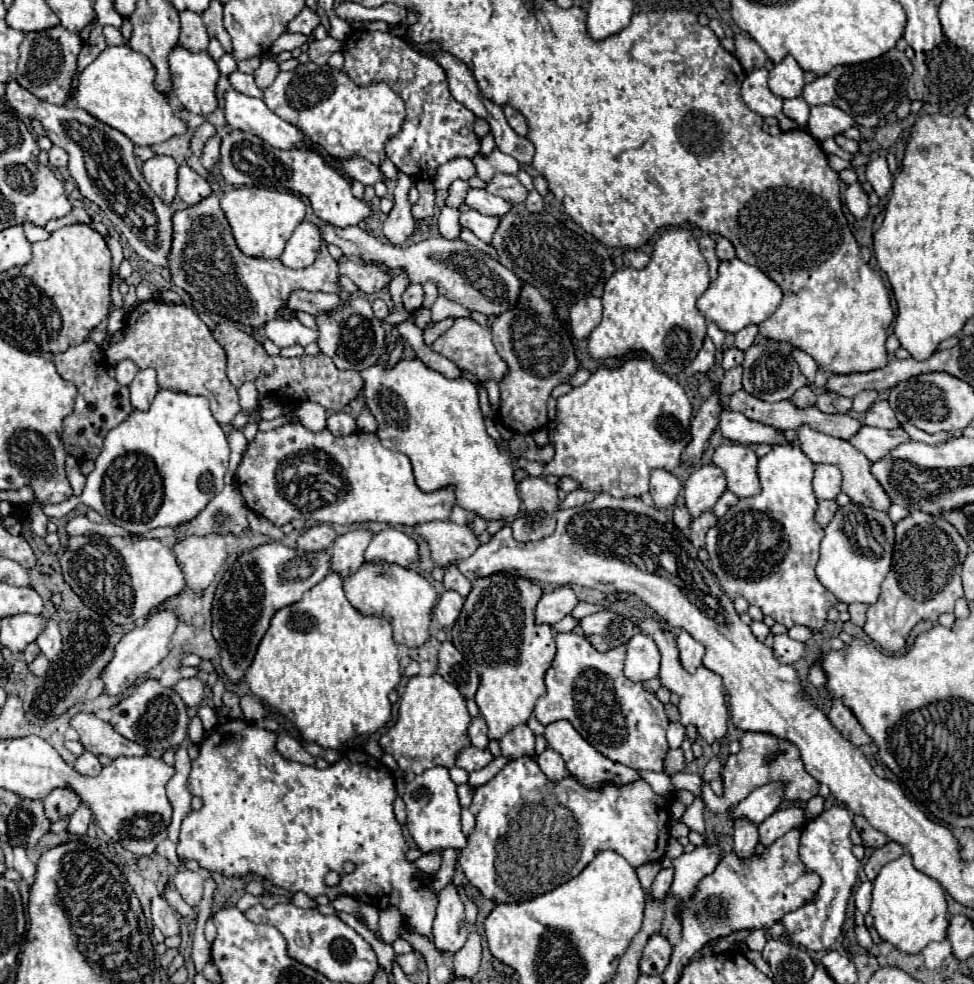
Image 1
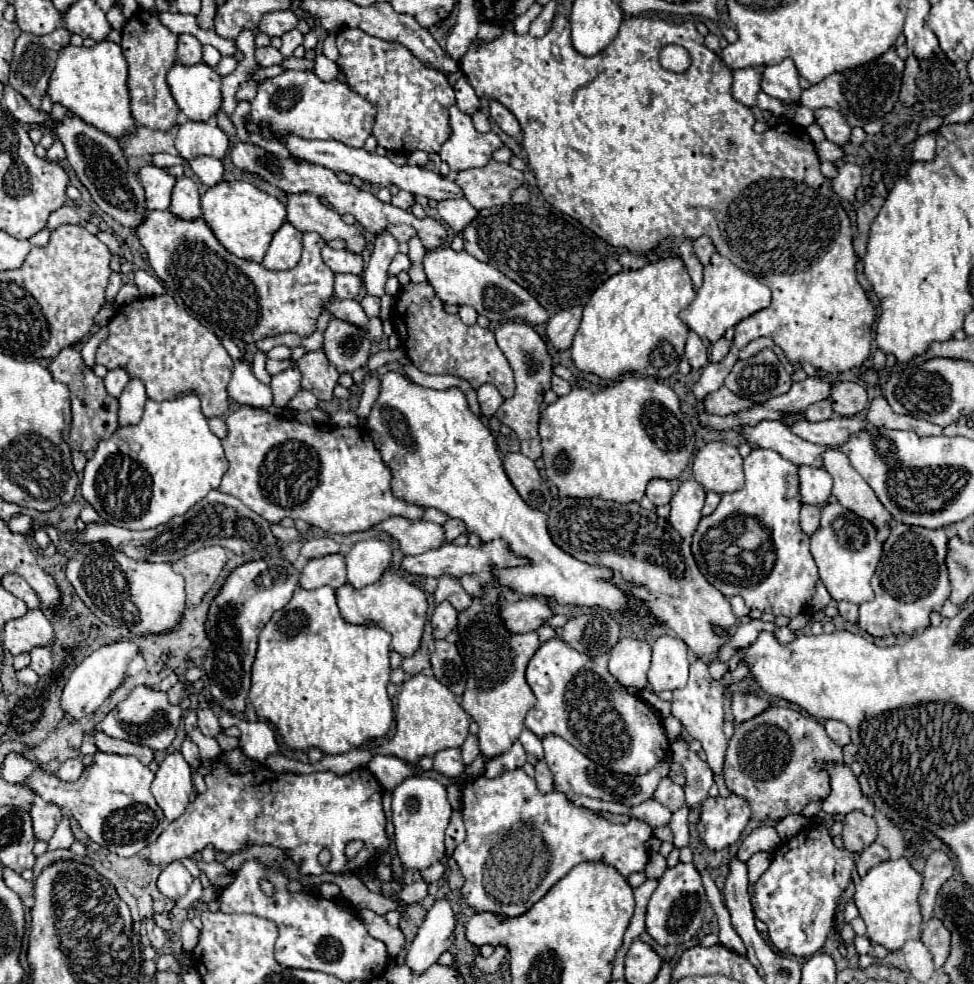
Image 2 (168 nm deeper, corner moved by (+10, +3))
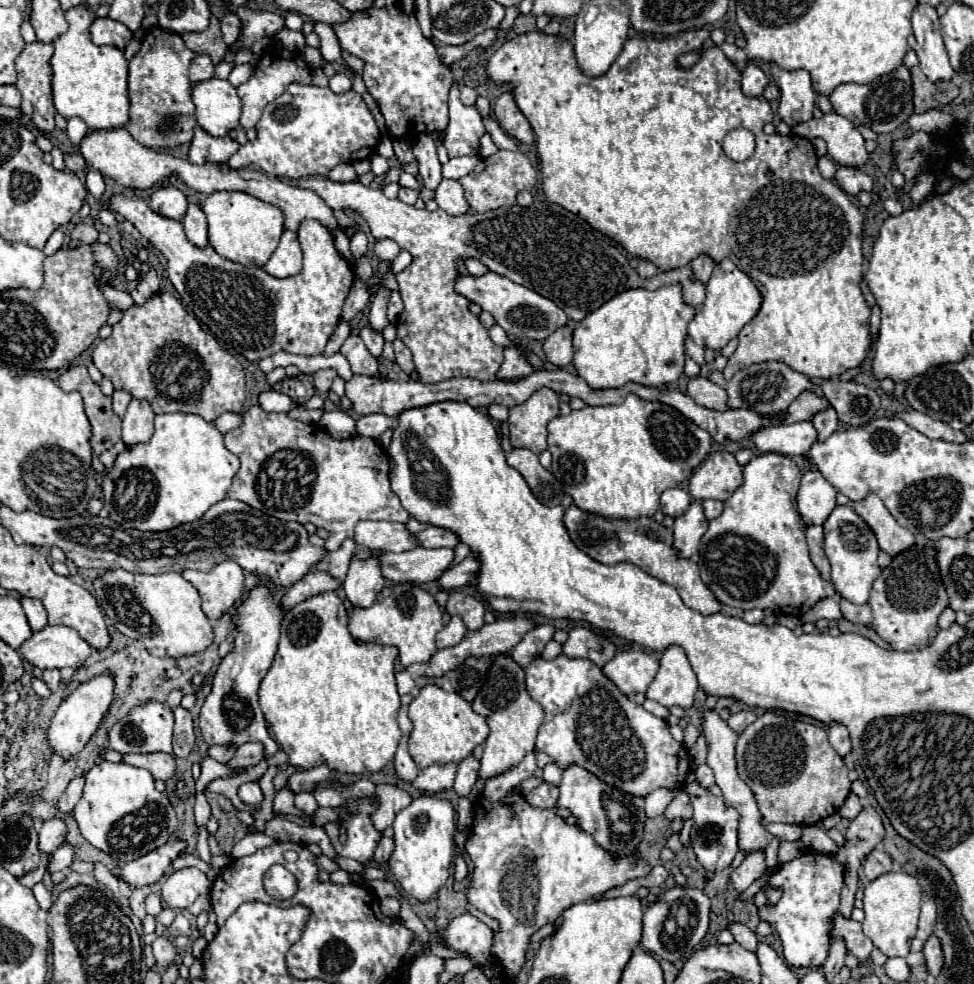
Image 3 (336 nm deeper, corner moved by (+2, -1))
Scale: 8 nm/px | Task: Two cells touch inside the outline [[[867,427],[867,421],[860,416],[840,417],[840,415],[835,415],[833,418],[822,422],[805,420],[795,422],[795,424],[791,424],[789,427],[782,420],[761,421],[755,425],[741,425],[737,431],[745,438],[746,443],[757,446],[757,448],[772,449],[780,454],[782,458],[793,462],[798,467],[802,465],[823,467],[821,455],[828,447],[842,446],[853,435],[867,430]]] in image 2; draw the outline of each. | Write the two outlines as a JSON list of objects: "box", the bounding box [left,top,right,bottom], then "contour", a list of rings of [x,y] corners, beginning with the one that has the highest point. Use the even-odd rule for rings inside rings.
[{"box":[789,415,868,447],"contour":[[[835,415],[822,422],[809,420],[795,422],[789,426],[793,434],[812,444],[819,446],[840,447],[848,442],[850,437],[867,430],[868,423],[860,416],[840,417]]]},{"box":[737,421,828,467],"contour":[[[761,421],[755,425],[741,425],[737,431],[757,448],[772,449],[782,458],[793,462],[796,466],[802,465],[823,467],[822,453],[828,446],[819,446],[803,440],[784,421]]]}]

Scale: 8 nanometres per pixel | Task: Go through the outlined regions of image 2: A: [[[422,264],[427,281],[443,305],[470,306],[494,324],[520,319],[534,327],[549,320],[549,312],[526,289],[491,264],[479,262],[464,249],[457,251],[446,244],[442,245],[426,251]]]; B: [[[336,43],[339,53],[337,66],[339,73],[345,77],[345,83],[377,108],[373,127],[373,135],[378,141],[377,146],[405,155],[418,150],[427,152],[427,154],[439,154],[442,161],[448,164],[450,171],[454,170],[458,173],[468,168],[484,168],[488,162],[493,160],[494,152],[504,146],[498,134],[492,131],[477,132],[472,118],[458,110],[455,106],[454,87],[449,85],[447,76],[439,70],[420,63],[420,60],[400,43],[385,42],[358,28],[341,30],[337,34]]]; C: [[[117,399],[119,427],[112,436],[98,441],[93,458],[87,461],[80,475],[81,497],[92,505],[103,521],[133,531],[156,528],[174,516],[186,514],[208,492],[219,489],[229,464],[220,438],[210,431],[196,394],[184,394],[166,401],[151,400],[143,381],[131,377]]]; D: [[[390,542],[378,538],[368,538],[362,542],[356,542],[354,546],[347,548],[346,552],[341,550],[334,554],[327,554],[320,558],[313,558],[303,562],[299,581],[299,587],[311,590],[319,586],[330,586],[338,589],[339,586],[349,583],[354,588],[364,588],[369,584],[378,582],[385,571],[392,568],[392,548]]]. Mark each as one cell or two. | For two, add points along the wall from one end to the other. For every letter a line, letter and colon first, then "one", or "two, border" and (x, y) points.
A: one
B: two, border (454, 105), (448, 109), (448, 124), (451, 133), (441, 145), (439, 153)
C: two, border (149, 399), (144, 404), (141, 418), (136, 423), (119, 426)
D: two, border (345, 552), (344, 568), (346, 570), (347, 582)

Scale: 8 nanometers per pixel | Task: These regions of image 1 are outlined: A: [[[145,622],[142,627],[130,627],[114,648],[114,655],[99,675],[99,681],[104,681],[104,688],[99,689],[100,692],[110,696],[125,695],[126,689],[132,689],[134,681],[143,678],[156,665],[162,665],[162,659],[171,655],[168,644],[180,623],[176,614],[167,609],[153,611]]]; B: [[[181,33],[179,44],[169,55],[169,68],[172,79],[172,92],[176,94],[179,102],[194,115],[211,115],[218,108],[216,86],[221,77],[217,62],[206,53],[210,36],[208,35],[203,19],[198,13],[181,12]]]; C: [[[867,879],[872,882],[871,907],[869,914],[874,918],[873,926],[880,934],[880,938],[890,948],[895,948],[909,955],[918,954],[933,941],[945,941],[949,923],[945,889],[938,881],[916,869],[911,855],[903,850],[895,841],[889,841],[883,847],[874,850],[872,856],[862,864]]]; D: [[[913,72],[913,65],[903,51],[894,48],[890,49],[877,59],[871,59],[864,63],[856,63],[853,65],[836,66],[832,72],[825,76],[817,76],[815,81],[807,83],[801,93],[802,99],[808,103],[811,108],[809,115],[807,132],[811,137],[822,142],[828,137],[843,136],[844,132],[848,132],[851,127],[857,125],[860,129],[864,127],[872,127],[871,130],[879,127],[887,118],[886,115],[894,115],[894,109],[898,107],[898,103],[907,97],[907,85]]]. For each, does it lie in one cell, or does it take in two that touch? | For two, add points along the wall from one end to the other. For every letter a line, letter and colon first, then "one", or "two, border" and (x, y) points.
A: one
B: two, border (179, 44), (192, 52), (205, 52)
C: two, border (905, 852), (890, 860), (877, 873), (872, 882)
D: two, border (811, 108), (816, 104), (833, 104), (848, 114), (856, 124)

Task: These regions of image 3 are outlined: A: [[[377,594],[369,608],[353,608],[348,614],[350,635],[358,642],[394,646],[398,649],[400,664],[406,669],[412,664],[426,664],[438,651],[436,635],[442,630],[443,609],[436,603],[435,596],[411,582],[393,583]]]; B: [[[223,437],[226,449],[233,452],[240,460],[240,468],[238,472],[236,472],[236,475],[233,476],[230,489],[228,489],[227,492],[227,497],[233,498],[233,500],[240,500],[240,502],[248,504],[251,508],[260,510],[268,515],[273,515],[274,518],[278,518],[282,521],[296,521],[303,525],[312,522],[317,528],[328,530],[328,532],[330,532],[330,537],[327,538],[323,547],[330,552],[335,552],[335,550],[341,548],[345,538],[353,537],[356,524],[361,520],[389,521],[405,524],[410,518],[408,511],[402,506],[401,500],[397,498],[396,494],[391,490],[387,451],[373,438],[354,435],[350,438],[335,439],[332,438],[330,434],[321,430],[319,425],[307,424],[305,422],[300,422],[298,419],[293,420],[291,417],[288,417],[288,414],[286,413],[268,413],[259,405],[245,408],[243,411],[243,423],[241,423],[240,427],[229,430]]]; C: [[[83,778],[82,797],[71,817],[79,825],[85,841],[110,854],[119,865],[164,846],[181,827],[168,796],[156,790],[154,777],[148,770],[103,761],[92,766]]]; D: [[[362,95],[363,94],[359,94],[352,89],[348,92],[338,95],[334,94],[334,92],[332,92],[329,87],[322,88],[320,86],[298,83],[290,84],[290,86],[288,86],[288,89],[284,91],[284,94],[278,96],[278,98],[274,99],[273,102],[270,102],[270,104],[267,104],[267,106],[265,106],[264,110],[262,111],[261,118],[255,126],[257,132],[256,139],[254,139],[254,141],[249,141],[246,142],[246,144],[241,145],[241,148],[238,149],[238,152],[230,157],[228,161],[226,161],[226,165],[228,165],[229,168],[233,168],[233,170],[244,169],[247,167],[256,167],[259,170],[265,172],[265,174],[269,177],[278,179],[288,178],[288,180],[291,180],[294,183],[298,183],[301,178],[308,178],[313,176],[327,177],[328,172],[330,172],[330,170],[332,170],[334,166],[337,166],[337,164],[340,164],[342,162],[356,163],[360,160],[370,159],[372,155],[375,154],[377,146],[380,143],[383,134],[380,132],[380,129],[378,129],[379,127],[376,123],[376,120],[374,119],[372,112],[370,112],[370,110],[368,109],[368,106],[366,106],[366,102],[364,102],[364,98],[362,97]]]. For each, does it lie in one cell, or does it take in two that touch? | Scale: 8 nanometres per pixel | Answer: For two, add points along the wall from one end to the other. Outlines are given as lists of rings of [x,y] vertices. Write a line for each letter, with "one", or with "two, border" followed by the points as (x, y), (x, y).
A: one
B: one
C: one
D: one

